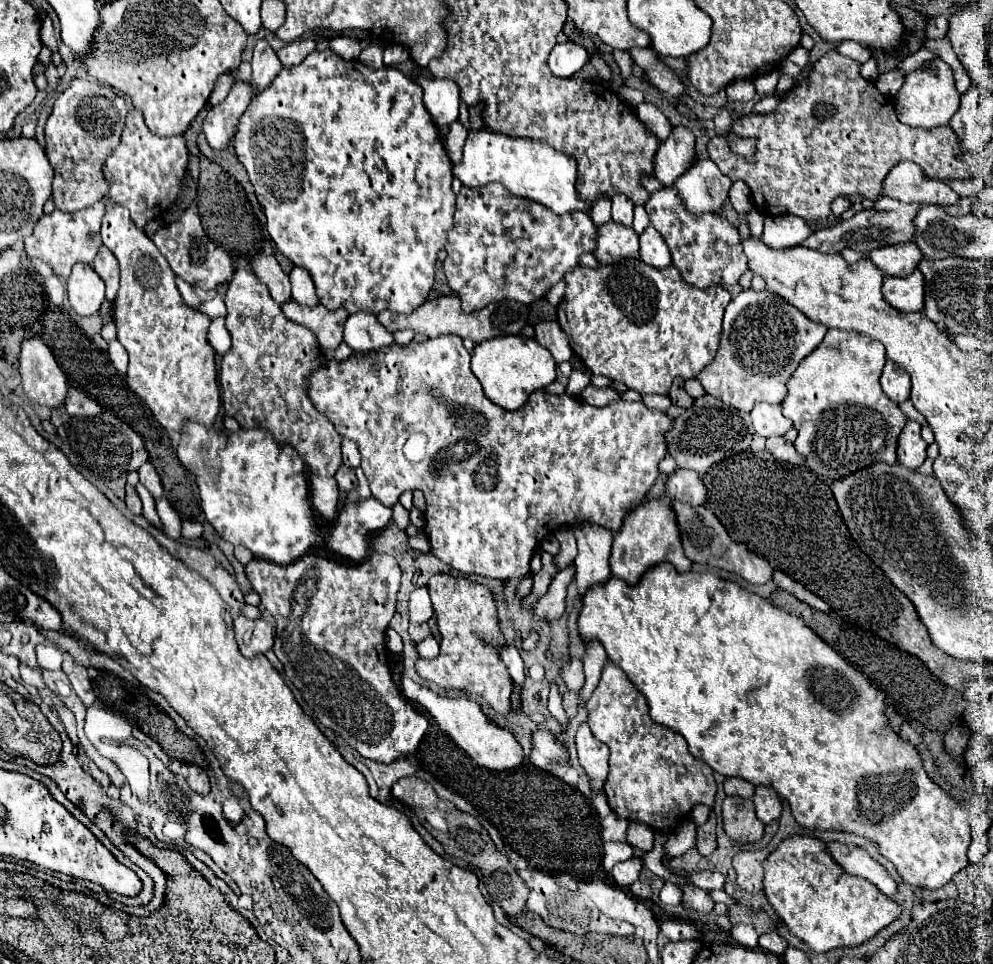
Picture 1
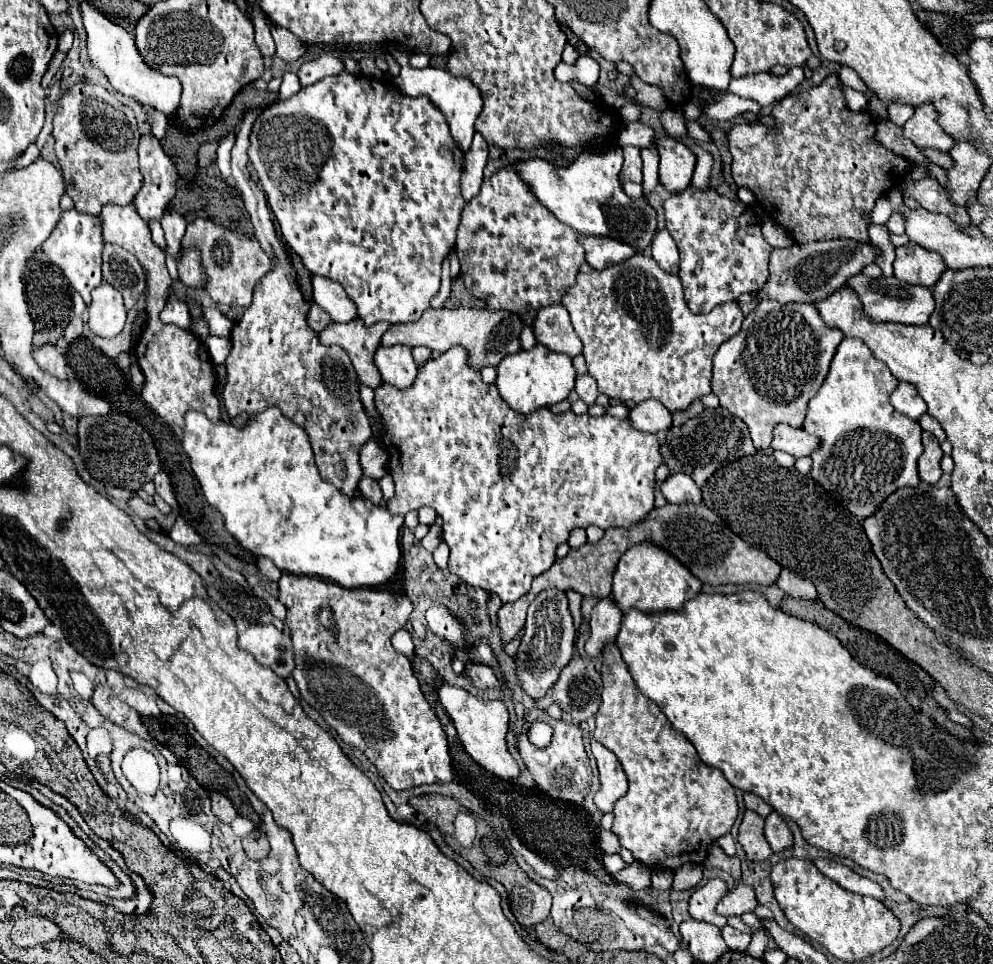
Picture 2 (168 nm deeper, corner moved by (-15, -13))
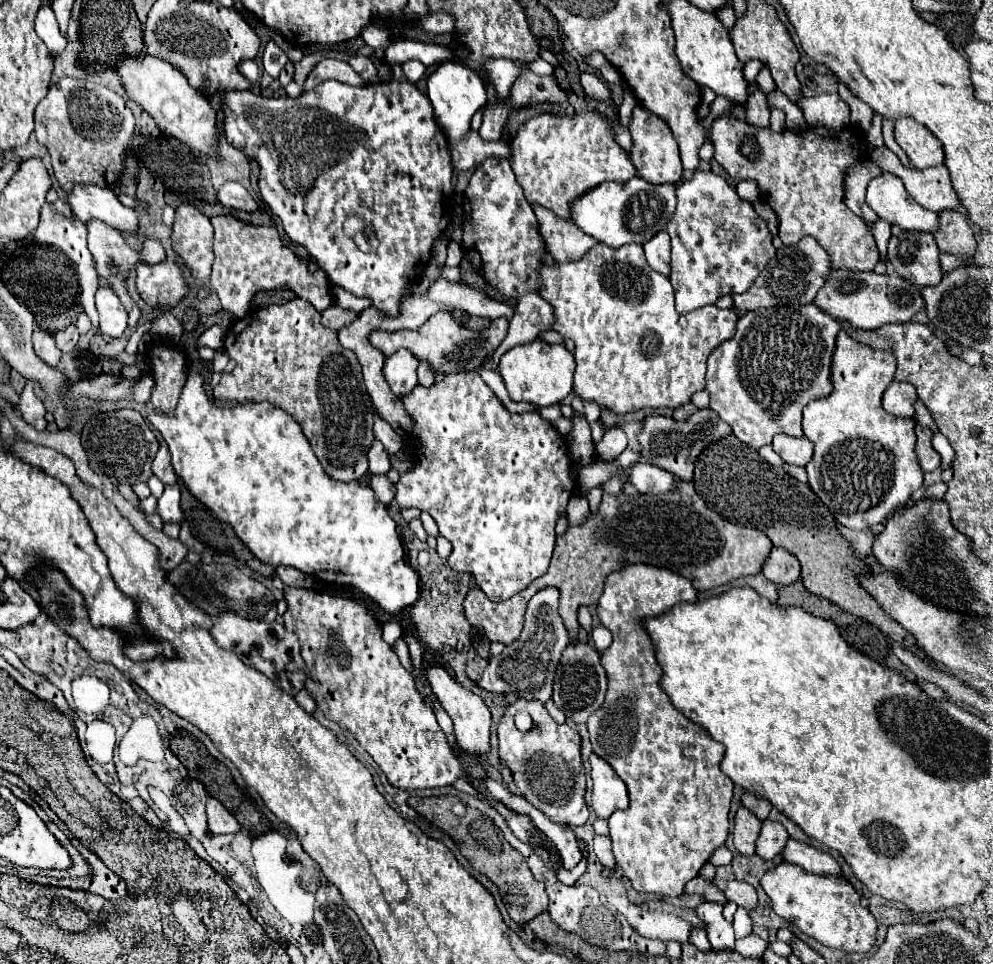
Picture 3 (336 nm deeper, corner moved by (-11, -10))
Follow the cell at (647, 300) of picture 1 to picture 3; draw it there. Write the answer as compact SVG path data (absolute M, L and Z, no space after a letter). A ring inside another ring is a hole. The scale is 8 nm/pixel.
M598 243L596 247L592 247L592 251L588 251L588 255L584 255L584 259L578 259L576 263L564 263L564 265L548 265L544 263L544 267L540 267L540 279L542 279L542 285L540 285L540 291L538 295L542 299L546 299L548 303L552 303L554 307L554 315L556 315L556 323L552 325L552 331L560 333L562 337L568 337L574 341L576 349L574 349L574 357L576 357L576 375L574 375L574 395L580 397L582 401L594 401L598 403L602 409L610 409L618 415L624 415L624 413L630 413L630 411L638 411L642 407L680 407L684 403L690 401L690 397L696 393L696 391L702 391L706 387L706 359L708 355L724 341L732 339L734 331L736 331L736 321L738 321L738 313L734 309L718 309L714 305L708 305L704 309L696 309L696 311L690 311L686 315L680 315L674 307L674 291L672 291L672 285L668 281L668 277L656 273L650 269L650 265L646 263L646 257L644 257L644 249L642 245L624 245L620 249L612 249L612 247L606 247L602 243Z

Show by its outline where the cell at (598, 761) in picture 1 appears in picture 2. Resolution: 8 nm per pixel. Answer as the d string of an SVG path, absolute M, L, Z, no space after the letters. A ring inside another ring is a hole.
M594 738L590 744L590 750L592 750L592 754L598 762L598 770L600 770L600 790L594 796L594 802L602 812L612 812L618 798L622 798L628 790L628 780L626 780L624 768L620 766L620 760L616 756L612 756L610 750L604 748L600 742L596 742Z

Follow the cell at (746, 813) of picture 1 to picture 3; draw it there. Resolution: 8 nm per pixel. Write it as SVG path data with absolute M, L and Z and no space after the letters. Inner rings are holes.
M740 807L736 811L732 837L734 837L734 847L736 847L738 853L754 855L760 827L762 827L762 821L756 815L752 815L746 807Z

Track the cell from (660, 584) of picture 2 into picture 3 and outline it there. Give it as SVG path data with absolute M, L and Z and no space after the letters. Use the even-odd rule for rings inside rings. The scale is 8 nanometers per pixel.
M630 565L608 575L606 589L598 603L598 617L614 637L612 645L600 653L602 667L608 675L608 691L602 707L588 717L594 753L616 771L616 775L626 783L630 795L630 807L626 811L616 811L610 817L610 839L616 865L630 879L636 891L660 893L666 897L682 895L686 883L698 877L712 853L724 845L730 827L728 811L734 789L734 783L720 771L724 747L700 725L692 723L682 713L676 713L676 707L668 701L668 695L660 687L662 671L656 663L652 639L644 631L644 625L640 625L644 619L662 615L682 601L696 603L696 589L688 579L668 569Z

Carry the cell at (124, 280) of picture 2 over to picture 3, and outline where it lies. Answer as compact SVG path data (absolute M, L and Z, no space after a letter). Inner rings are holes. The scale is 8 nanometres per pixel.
M92 219L86 223L86 229L88 229L88 249L92 251L92 257L94 257L94 263L96 263L96 271L100 277L104 277L112 289L116 291L116 295L120 297L122 305L126 307L128 311L128 327L136 327L138 321L140 321L140 307L130 299L130 295L126 293L124 289L124 277L128 275L128 271L138 263L138 261L144 261L144 263L160 263L166 259L166 253L164 253L164 247L160 241L156 239L146 239L144 245L140 249L132 249L124 237L114 229L114 227L108 227L106 223L100 223L98 219Z

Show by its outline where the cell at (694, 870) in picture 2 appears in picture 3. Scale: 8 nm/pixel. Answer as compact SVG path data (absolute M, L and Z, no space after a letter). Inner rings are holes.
M694 877L688 885L686 885L686 891L684 893L698 893L702 895L706 901L712 901L712 903L718 903L718 905L726 905L728 899L726 895L708 879L704 877Z

